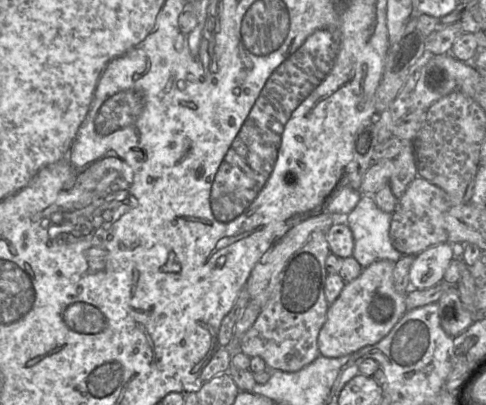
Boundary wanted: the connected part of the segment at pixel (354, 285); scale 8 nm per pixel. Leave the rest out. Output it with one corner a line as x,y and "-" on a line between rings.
391,260
376,261
363,268
360,275
346,283
337,299
329,305
326,320
317,339
319,355
337,358
348,355
359,349
376,344
384,338
406,313
405,295
395,289
393,270
395,263

